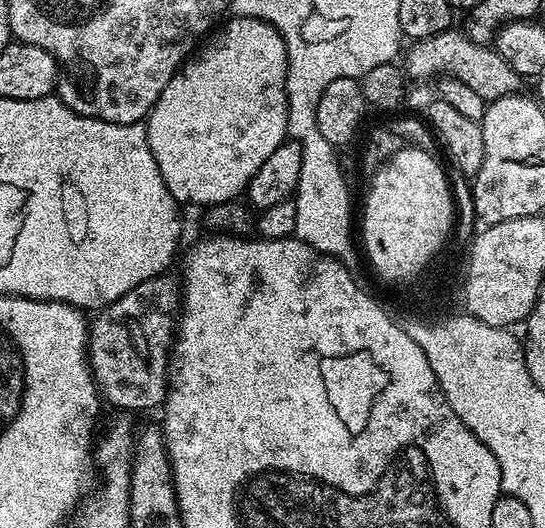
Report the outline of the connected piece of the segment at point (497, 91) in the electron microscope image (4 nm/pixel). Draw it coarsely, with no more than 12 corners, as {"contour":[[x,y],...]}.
{"contour":[[461,29],[419,38],[411,79],[464,80],[488,104],[523,89],[497,50]]}

